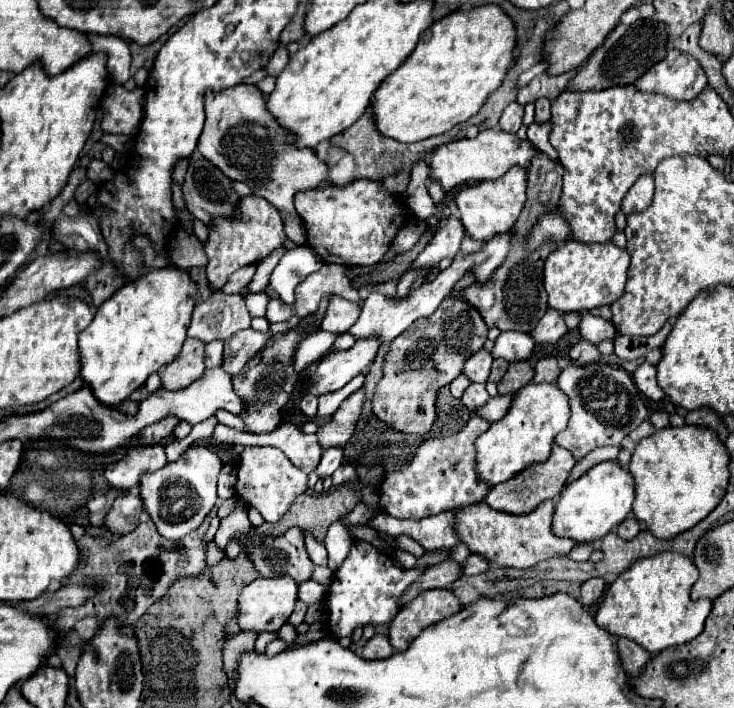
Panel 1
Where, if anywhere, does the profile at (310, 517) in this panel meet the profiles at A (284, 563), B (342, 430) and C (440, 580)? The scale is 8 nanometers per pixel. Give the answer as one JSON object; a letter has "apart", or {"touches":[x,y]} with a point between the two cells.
{"A":{"touches":[271,535]},"B":"apart","C":"apart"}

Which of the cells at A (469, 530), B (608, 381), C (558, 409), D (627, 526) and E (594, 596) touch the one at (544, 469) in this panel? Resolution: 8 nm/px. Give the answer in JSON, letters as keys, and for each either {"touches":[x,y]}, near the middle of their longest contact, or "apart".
{"A":{"touches":[516,513]},"B":{"touches":[566,449]},"C":{"touches":[526,467]},"D":"apart","E":"apart"}

